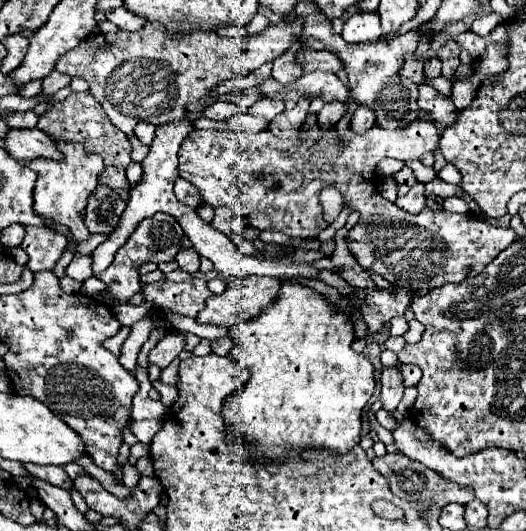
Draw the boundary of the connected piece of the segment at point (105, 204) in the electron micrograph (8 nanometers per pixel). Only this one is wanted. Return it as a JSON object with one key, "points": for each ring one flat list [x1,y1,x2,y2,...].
{"points":[[99,184,89,196,89,204,83,218,85,226,89,228,91,234,111,232,111,228,115,228,115,222,119,222,125,204,127,202,113,188]]}

